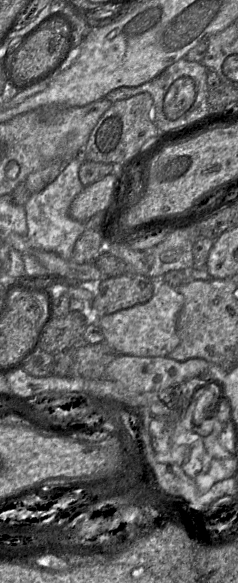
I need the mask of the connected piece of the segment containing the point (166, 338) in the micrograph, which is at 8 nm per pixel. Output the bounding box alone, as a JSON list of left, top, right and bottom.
[92,278,183,357]

